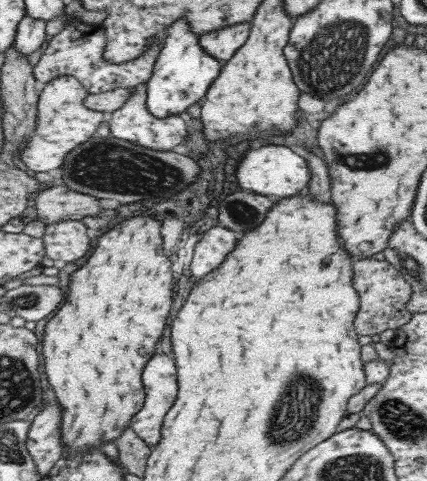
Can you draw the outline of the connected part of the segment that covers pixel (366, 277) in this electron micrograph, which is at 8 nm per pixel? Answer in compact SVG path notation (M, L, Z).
M368 258L356 261L352 267L352 287L359 300L353 322L357 336L373 336L387 329L396 330L411 319L411 315L405 311L405 304L411 294L410 285L403 279L400 271L386 260Z

